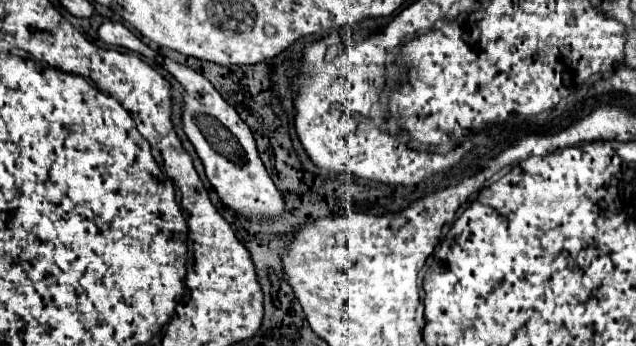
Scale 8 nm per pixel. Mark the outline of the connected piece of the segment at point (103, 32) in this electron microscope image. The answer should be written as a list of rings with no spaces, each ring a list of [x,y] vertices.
[[[111,21],[103,23],[103,25],[99,27],[99,37],[101,37],[107,45],[125,47],[125,49],[135,51],[135,53],[145,53],[145,51],[141,51],[141,45],[145,45],[145,43],[141,43],[139,37],[135,37],[123,23],[111,23]]]

